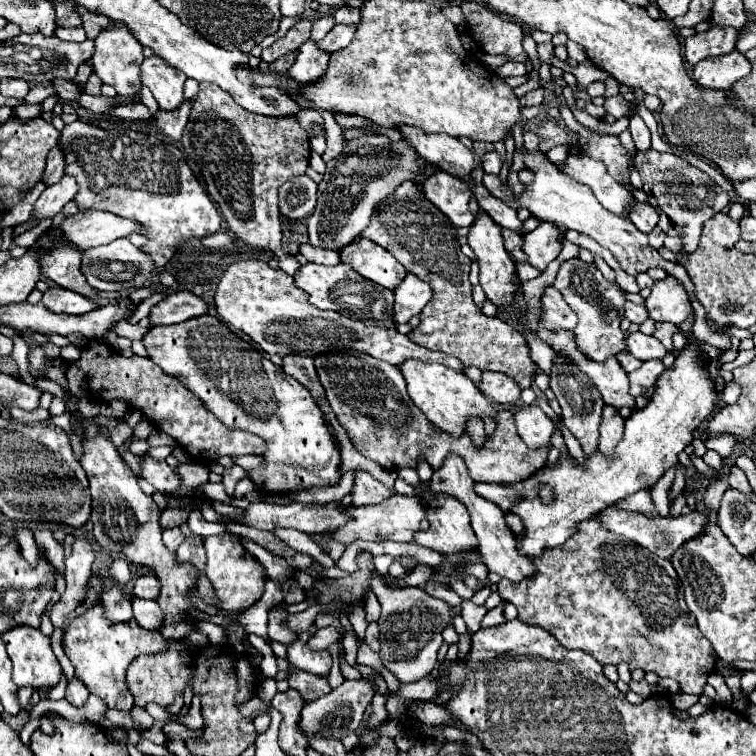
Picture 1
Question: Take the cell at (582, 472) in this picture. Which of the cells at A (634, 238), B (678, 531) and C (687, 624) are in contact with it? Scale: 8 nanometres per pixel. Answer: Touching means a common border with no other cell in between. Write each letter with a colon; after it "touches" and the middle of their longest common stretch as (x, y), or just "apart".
A: touches (695, 337)
B: touches (602, 510)
C: touches (565, 540)

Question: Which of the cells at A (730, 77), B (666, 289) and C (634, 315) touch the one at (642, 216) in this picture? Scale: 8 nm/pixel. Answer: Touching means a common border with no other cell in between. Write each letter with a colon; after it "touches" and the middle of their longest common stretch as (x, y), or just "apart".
A: apart
B: apart
C: apart

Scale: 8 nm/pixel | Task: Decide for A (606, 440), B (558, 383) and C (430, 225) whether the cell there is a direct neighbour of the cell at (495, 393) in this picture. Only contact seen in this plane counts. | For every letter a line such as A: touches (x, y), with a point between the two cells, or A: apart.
A: apart
B: apart
C: touches (505, 374)

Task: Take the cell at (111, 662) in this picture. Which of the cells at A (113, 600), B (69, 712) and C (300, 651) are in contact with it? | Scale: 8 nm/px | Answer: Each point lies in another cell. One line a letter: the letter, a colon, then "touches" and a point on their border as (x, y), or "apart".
A: touches (112, 620)
B: touches (100, 698)
C: apart

